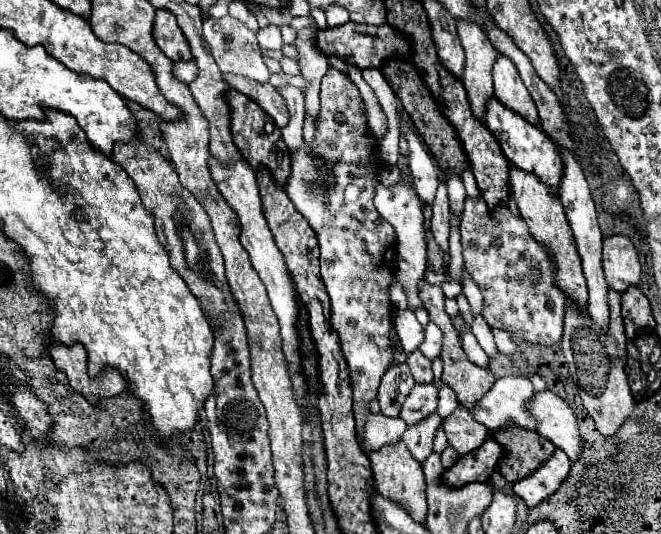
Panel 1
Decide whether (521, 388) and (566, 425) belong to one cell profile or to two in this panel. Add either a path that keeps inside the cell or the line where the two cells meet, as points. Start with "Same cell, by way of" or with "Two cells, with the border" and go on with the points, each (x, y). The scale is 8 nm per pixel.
Two cells, with the border (535, 430), (536, 421), (531, 417), (531, 414), (528, 414), (526, 402), (536, 391)

